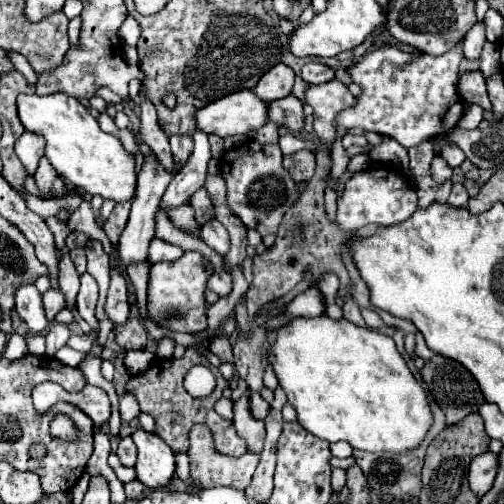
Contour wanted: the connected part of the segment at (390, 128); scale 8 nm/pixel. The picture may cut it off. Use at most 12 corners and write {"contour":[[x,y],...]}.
{"contour":[[396,45],[348,67],[362,93],[336,129],[394,137],[406,149],[464,117],[460,47]]}

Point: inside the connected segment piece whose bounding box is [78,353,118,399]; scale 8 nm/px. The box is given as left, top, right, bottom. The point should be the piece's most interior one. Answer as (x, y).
(90, 367)

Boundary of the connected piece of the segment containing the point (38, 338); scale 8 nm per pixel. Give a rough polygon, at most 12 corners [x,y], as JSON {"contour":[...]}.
{"contour":[[34,335],[26,339],[28,353],[44,355],[46,341],[44,335]]}

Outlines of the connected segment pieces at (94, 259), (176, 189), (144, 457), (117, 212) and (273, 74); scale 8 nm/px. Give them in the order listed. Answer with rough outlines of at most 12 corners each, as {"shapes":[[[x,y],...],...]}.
{"shapes":[[[88,239],[88,273],[96,279],[99,299],[96,317],[100,322],[98,343],[104,348],[113,329],[104,311],[110,257],[102,243]],[[194,135],[194,151],[168,185],[160,209],[184,205],[206,181],[210,143]],[[142,427],[138,481],[150,489],[166,485],[176,469],[172,449]],[[132,201],[118,203],[106,219],[104,233],[112,245],[126,227]],[[278,63],[262,75],[254,93],[262,101],[286,97],[294,71]]]}

